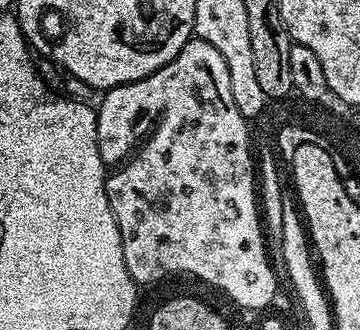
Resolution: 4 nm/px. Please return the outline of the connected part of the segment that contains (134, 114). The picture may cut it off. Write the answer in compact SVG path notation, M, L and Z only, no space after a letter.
M192 37L190 42L177 52L169 64L165 64L157 72L145 76L136 82L127 82L123 86L114 86L102 95L103 103L97 106L97 140L99 151L107 164L115 162L113 169L106 175L107 194L121 232L121 248L125 252L125 268L129 268L129 276L137 284L155 282L166 274L192 274L219 290L224 290L233 301L247 310L263 310L275 298L276 275L270 274L263 263L263 246L259 244L259 232L255 224L255 206L250 206L249 188L256 183L257 172L251 163L251 142L247 139L248 119L237 112L237 104L233 104L233 92L229 88L229 68L225 60L221 60L221 52L213 48L213 44L202 42Z

